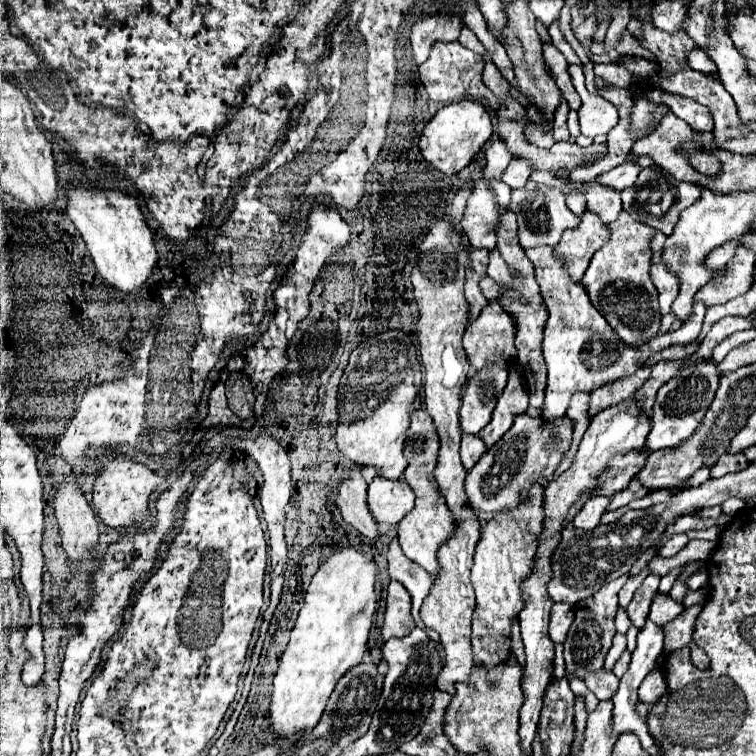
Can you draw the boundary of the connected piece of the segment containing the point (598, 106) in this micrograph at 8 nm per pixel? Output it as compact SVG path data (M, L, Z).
M569 64L568 72L578 95L582 97L582 109L578 111L582 135L586 135L586 137L608 135L610 129L614 129L618 125L616 107L598 95L590 95L590 91L584 85L584 73L582 73L580 65Z

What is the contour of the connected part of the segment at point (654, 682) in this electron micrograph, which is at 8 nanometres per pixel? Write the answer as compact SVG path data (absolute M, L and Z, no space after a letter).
M652 671L638 689L642 703L656 703L666 693L666 679L662 671Z

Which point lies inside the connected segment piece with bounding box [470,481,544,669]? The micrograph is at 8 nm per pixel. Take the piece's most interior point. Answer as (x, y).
(504, 555)

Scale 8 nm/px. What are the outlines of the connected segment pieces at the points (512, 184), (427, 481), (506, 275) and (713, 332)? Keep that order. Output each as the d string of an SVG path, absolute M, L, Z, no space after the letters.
M513 158L504 171L501 179L511 189L522 188L526 185L533 169L528 159Z
M424 409L412 411L410 413L410 435L406 437L406 447L404 447L404 455L408 461L408 467L404 471L404 479L412 487L412 491L416 493L416 505L398 523L398 527L400 527L398 541L400 541L404 555L408 559L412 559L414 563L418 563L420 567L424 567L430 575L438 575L440 567L436 561L436 551L456 529L454 517L452 517L442 493L438 491L438 485L434 483L434 475L432 475L432 471L436 467L438 449L440 449L438 433L436 433L436 427L434 427L430 415Z
M492 251L489 254L489 264L487 268L487 274L498 283L503 291L502 295L512 288L512 281L514 277L519 276L518 273L511 272L502 257L498 255L498 251Z
M754 315L750 317L726 317L726 319L720 319L710 331L708 335L704 337L704 341L700 343L700 349L694 353L694 357L708 357L712 355L714 347L718 343L722 343L722 339L726 339L728 335L736 333L736 331L744 331L744 329L750 329L752 327L752 319Z

